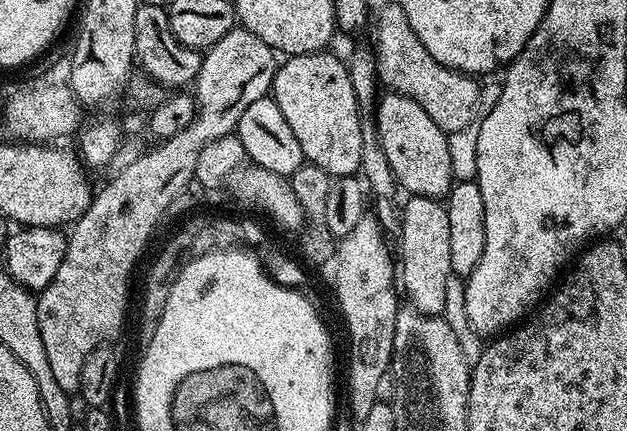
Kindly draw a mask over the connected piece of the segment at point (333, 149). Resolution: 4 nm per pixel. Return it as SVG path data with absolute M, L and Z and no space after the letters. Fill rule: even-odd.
M321 50L319 52L307 52L304 56L288 56L287 59L277 67L276 77L272 79L272 91L270 93L273 100L278 102L278 110L282 110L282 118L290 122L290 130L294 130L294 138L298 138L298 146L302 146L302 154L305 161L310 164L317 164L320 168L326 170L329 176L335 178L338 176L355 176L360 171L360 159L362 158L362 126L360 125L360 104L356 101L354 86L350 82L348 73L349 65L344 64L336 56L331 56L331 51Z

